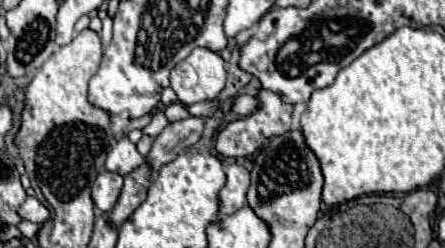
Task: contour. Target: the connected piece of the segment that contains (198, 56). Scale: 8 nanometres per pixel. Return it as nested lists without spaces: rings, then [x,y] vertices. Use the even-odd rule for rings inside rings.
[[[194,48],[192,54],[170,72],[170,86],[184,106],[212,100],[226,82],[226,62],[218,52]]]

